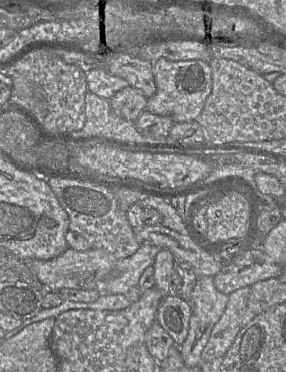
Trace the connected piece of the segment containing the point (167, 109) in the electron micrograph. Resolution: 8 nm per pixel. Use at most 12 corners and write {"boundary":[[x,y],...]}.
{"boundary":[[159,58],[145,110],[196,120],[212,90],[210,64]]}

